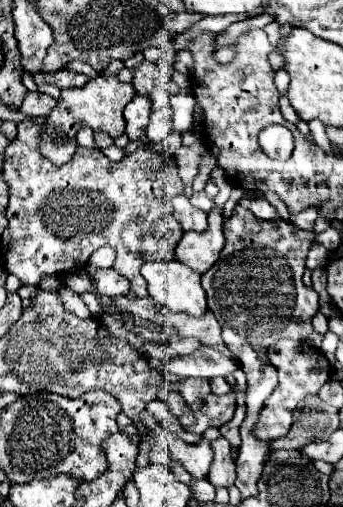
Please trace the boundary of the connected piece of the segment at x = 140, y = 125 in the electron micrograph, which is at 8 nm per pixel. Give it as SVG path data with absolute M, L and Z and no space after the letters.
M135 94L135 98L125 106L125 122L127 122L127 130L125 134L129 136L129 140L141 140L145 136L147 124L149 124L149 114L151 114L151 100L147 96L139 96Z

